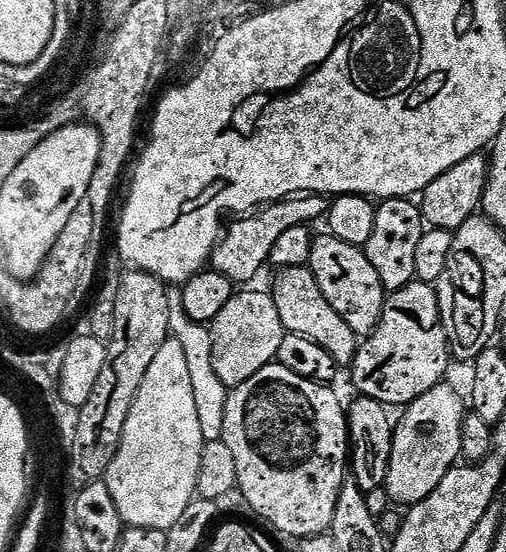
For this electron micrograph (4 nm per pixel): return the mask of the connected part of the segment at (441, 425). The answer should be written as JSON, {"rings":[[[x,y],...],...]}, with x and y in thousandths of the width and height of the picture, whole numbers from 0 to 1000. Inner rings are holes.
{"rings":[[[883,696],[858,697],[840,708],[840,716],[802,736],[789,770],[781,775],[761,893],[777,906],[791,908],[796,918],[838,908],[915,828],[915,719],[895,699]]]}

